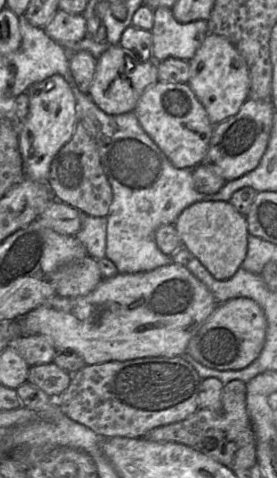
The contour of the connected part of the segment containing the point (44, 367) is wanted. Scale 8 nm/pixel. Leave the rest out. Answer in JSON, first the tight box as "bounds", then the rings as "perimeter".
{"bounds":[27,363,71,400],"perimeter":[[[54,363],[33,365],[29,368],[27,382],[38,387],[53,400],[69,386],[71,374]]]}

